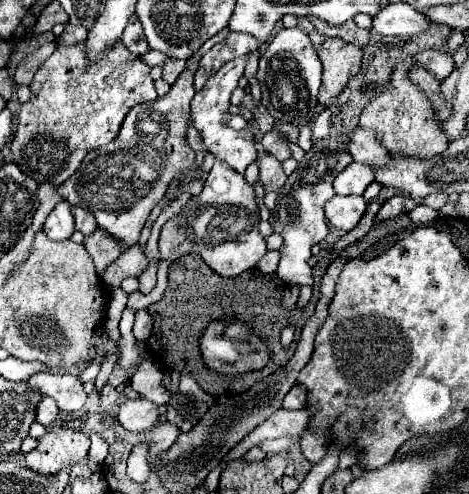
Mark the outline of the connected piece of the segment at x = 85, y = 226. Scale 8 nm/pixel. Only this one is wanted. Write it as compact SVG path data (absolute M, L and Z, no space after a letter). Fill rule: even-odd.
M73 206L73 216L75 216L75 222L77 222L77 230L79 230L79 232L83 232L83 234L91 234L91 232L97 228L95 218L91 216L91 212Z

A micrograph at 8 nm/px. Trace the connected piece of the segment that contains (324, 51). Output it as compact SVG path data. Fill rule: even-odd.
M313 30L309 38L315 44L319 58L323 62L323 80L317 98L321 104L325 104L329 98L337 96L345 88L347 80L355 76L355 72L359 72L363 48L349 44L341 38L323 36L317 30Z

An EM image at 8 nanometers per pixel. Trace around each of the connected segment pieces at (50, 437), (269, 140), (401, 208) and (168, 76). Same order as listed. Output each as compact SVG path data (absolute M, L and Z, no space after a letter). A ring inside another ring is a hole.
M49 428L39 440L37 448L25 454L25 462L39 474L55 474L71 462L87 456L89 436L71 428Z
M275 130L265 132L265 136L261 138L261 144L263 144L263 148L265 148L267 152L275 154L279 160L287 160L287 158L291 158L289 142L287 142L279 132L275 132Z
M397 194L397 196L389 198L389 200L381 206L381 210L379 210L379 214L377 214L377 220L383 222L383 220L389 220L389 218L393 218L393 216L411 212L411 210L413 210L415 206L419 206L421 202L423 202L423 198L411 198L411 196L407 196L407 194Z
M169 60L169 62L163 66L163 80L173 86L173 84L177 82L177 78L181 76L183 70L185 70L185 60L181 60L181 62Z

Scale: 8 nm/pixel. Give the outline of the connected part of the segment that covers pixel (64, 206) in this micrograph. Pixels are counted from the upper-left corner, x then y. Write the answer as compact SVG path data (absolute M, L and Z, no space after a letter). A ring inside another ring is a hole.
M63 200L47 216L43 232L47 234L49 240L63 242L63 240L69 240L73 230L75 230L75 224L73 224L73 216L71 216L71 206Z

